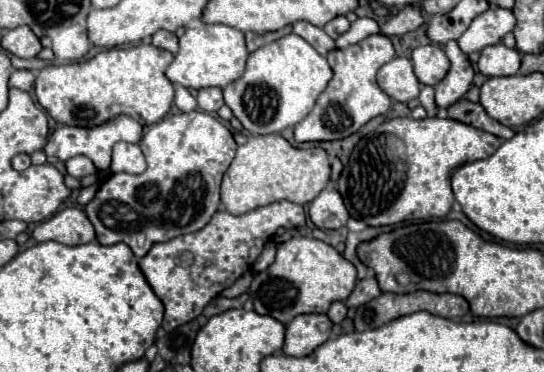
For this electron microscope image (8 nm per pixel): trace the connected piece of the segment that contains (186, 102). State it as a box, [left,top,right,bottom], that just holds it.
[175,87,197,111]

